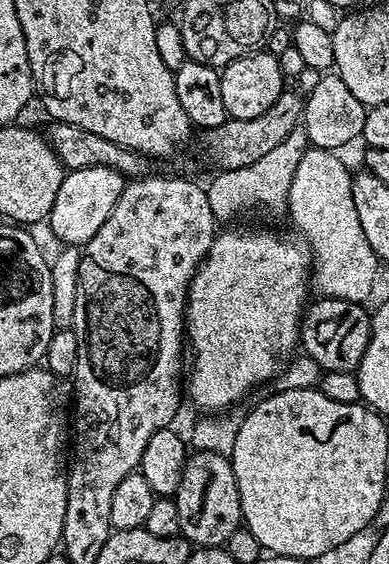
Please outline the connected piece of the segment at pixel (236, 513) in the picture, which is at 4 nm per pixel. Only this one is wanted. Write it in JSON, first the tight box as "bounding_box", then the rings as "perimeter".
{"bounding_box":[172,451,243,548],"perimeter":[[[191,451],[186,457],[184,474],[180,478],[178,491],[172,498],[176,502],[176,510],[180,510],[181,535],[189,540],[191,545],[199,548],[216,548],[225,545],[226,540],[232,538],[234,531],[243,523],[240,490],[230,456],[221,456],[215,452]]]}

